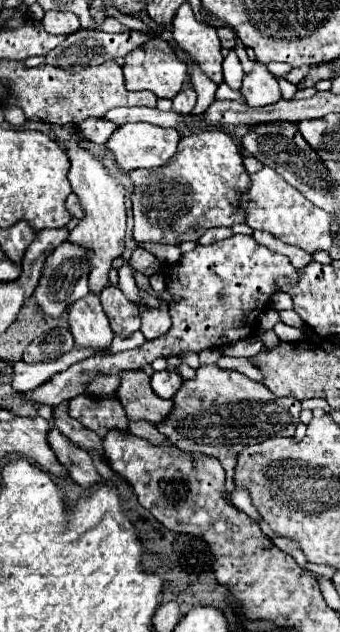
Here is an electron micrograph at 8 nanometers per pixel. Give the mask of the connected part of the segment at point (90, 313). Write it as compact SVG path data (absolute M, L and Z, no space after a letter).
M87 294L79 302L75 302L69 310L69 328L75 338L75 346L107 350L113 340L113 332L109 320L101 308L99 296Z

